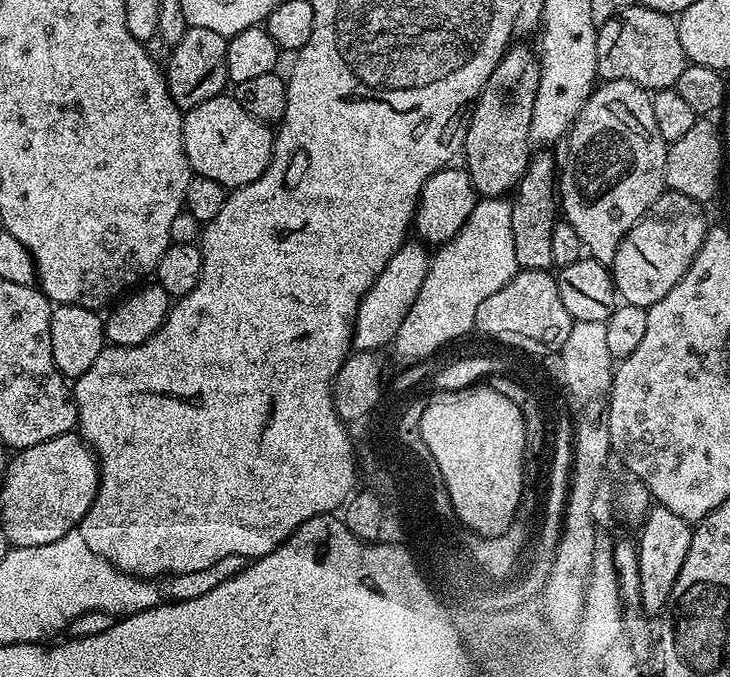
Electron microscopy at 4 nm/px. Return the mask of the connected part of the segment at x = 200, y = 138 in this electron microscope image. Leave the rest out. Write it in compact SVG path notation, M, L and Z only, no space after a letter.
M221 94L184 112L184 149L193 173L214 178L226 190L257 180L272 157L274 132L254 114L246 114L235 95Z

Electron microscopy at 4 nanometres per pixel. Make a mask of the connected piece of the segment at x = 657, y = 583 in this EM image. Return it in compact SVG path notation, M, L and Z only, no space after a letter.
M659 506L649 507L644 513L638 539L638 572L640 574L640 607L645 613L659 613L668 607L670 590L674 590L674 582L678 582L678 573L682 571L682 562L686 562L686 554L690 551L693 525L687 520L678 518L674 510Z

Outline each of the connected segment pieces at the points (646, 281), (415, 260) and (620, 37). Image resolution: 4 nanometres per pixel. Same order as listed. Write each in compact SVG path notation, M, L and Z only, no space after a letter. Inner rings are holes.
M666 190L628 231L626 238L622 238L610 271L623 303L648 309L658 302L658 298L666 298L666 294L674 290L682 274L686 274L690 262L694 262L704 241L704 233L710 227L709 221L704 221L704 212L700 208L703 207L697 201L686 198L686 194Z
M406 242L400 251L390 258L386 270L378 274L374 286L362 298L358 306L356 322L352 326L352 348L357 352L379 353L395 341L398 326L406 314L410 314L410 306L414 306L414 298L418 298L418 290L422 290L422 282L426 282L426 274L430 263L430 252L423 243Z
M636 2L621 12L616 12L608 21L601 23L596 30L596 74L601 81L625 80L638 86L657 92L663 88L675 88L682 70L690 63L682 50L682 42L678 38L676 20L667 12L650 10L643 3Z

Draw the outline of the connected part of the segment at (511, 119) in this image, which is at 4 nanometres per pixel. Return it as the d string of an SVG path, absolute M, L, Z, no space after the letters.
M509 47L504 57L498 62L494 74L476 97L476 103L470 109L468 133L464 139L463 155L468 155L466 171L477 193L484 198L504 198L519 184L530 159L530 118L534 115L536 91L540 88L541 61L537 53L528 48Z

